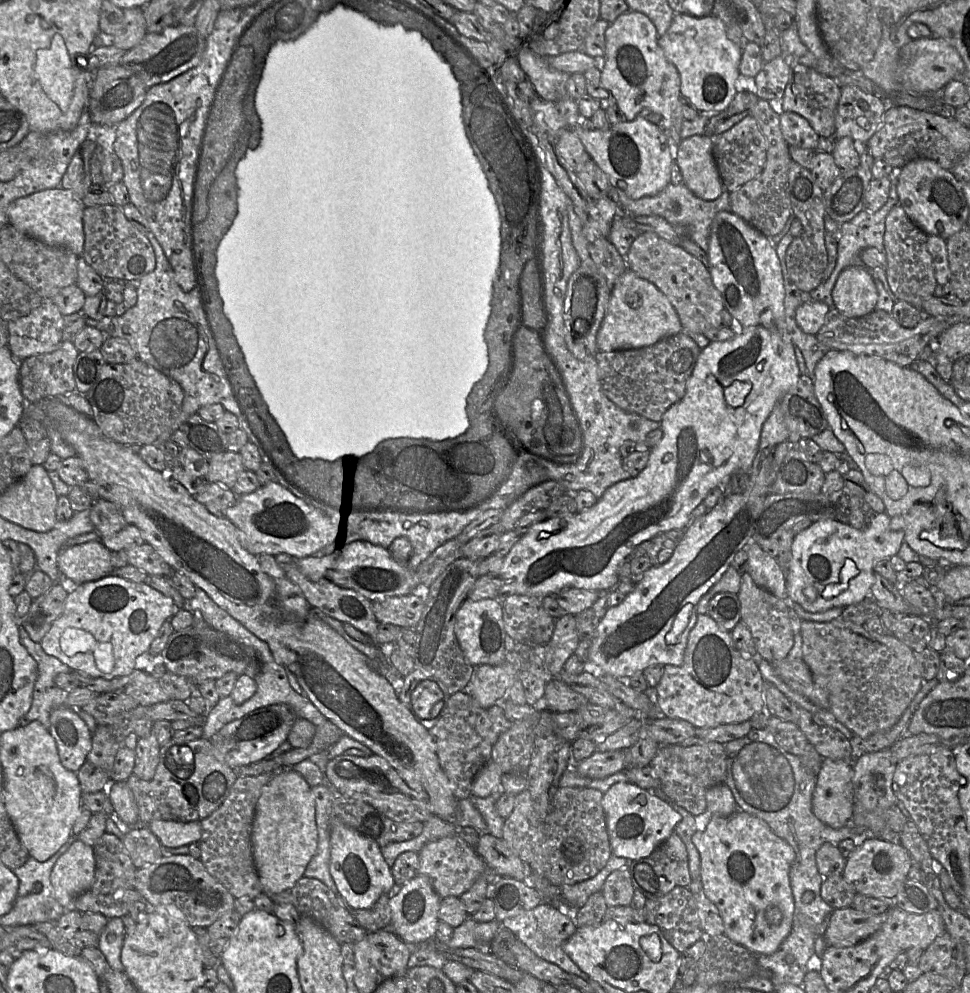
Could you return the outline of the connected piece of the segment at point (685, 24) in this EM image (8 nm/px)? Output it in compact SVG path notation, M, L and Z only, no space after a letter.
M675 13L666 33L658 44L666 59L678 70L681 77L681 95L699 112L725 110L737 93L735 83L739 77L742 47L733 43L726 34L722 20L713 14L702 18Z

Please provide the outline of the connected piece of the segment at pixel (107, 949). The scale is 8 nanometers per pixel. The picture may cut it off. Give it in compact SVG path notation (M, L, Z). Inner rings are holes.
M119 917L110 918L99 934L99 950L105 956L110 967L121 972L124 972L121 951L125 935L124 923Z

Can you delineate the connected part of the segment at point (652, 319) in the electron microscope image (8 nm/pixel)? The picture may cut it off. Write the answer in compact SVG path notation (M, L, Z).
M627 268L613 286L606 315L597 334L597 348L599 352L639 349L677 335L682 330L677 311L665 294Z

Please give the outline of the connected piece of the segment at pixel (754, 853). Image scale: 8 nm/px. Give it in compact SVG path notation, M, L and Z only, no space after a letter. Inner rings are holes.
M743 809L727 817L713 814L706 829L696 831L692 841L700 854L700 878L705 895L722 917L724 934L754 955L773 954L793 927L795 902L790 886L790 869L795 852L792 847L776 835L765 821Z

